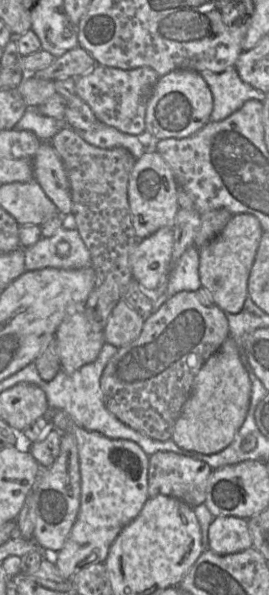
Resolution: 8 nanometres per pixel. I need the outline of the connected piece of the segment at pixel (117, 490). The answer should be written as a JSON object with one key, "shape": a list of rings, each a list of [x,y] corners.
{"shape":[[[51,410],[48,420],[50,427],[73,435],[78,449],[80,509],[63,548],[53,557],[61,575],[71,578],[83,567],[104,563],[117,536],[141,512],[149,499],[149,456],[133,441],[110,439],[79,426],[63,410]]]}

